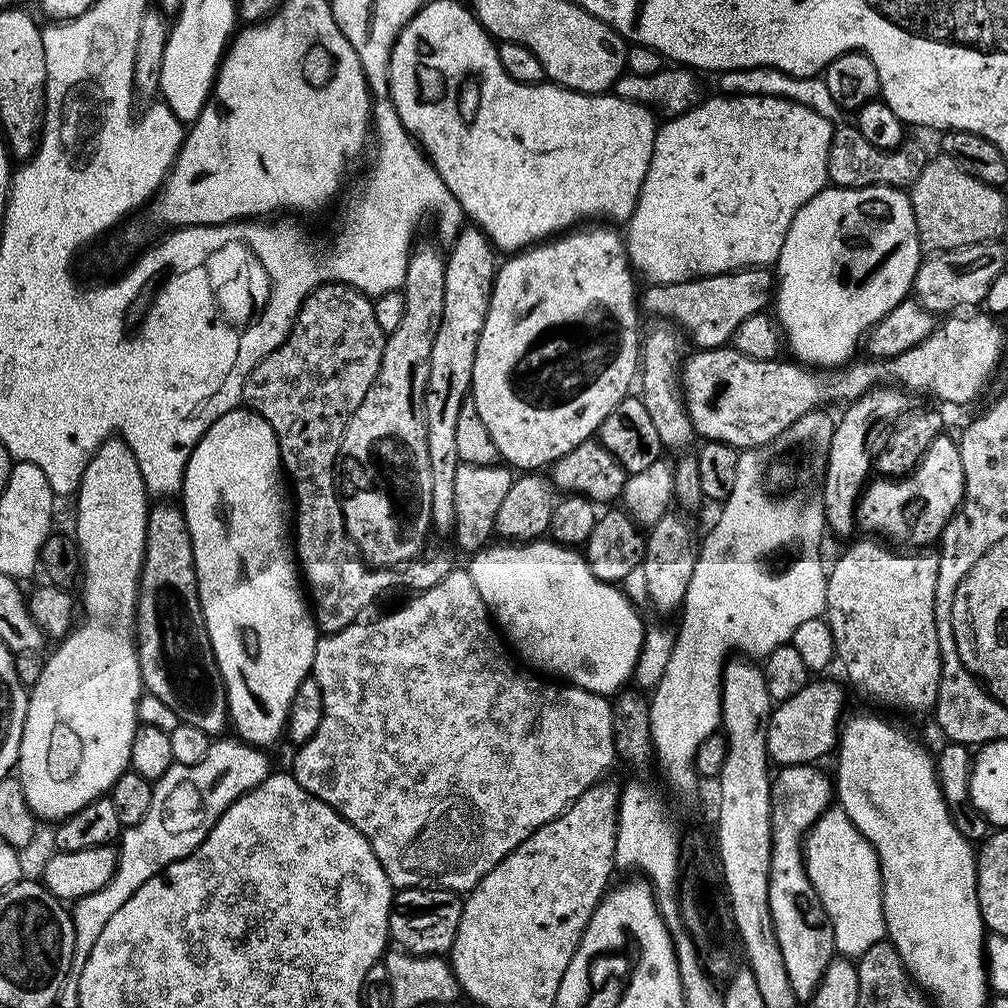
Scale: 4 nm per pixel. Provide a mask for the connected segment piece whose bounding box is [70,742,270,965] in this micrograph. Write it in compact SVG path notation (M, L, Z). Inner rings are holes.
M209 743L206 758L194 766L172 764L160 780L155 781L146 818L133 828L124 828L118 841L118 866L114 878L102 890L75 901L71 905L72 925L76 931L75 963L82 965L94 950L102 926L118 914L118 910L150 878L154 878L175 860L190 855L210 834L218 818L240 796L245 796L270 775L268 760L263 751L250 744Z

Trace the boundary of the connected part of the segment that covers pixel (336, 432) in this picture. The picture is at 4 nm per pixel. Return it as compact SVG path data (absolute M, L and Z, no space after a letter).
M329 282L305 298L296 315L296 323L282 346L275 348L266 358L262 358L262 362L258 362L258 366L254 366L244 387L243 403L270 422L278 438L280 463L290 481L290 492L294 497L294 559L310 593L314 619L319 631L324 634L340 632L346 626L357 623L361 619L360 611L370 607L379 592L394 587L400 580L401 573L397 569L373 570L365 564L364 557L346 530L344 506L334 475L348 419L354 410L358 410L358 406L362 406L362 398L366 398L366 390L370 390L382 366L385 339L382 326L378 326L374 318L372 300L349 284Z

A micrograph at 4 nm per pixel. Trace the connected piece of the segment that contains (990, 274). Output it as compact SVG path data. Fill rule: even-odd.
M987 240L981 244L958 246L954 250L937 252L921 259L916 272L914 299L933 314L952 314L957 310L968 310L971 304L983 305L990 282L1005 271L1003 243Z

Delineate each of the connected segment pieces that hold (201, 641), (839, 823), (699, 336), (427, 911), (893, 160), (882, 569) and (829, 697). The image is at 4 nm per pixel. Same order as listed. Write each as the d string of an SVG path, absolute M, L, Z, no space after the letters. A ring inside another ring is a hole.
M156 502L149 507L148 510L148 529L146 530L146 546L144 547L144 565L140 571L140 596L136 600L136 643L140 654L140 676L144 679L144 687L147 692L154 694L154 698L159 698L161 702L166 702L166 706L170 706L170 710L174 710L174 714L180 723L189 724L190 726L198 726L198 730L205 732L209 738L216 738L220 731L225 727L229 727L230 719L228 713L228 695L224 689L224 680L220 676L218 670L218 662L214 658L214 650L210 646L210 634L206 630L206 622L202 614L202 606L200 605L200 595L198 594L198 578L196 577L196 567L194 566L194 546L190 538L190 530L188 524L184 520L184 510L179 503L176 502Z
M828 808L806 837L808 876L830 914L836 951L844 958L858 958L870 946L885 939L884 907L880 897L880 860L871 842L850 822L844 809Z
M757 266L754 268L741 268L739 272L723 272L713 276L699 276L696 280L684 280L680 284L649 283L647 287L648 289L645 292L643 289L638 300L643 315L645 317L661 316L664 319L661 321L671 322L673 325L679 326L683 335L691 343L693 340L697 349L703 350L725 347L738 330L738 326L742 326L742 322L746 322L746 318L750 318L750 314L758 314L769 307L774 296L774 276L767 267Z
M404 886L395 893L388 919L391 943L399 951L415 956L444 956L451 953L458 922L462 922L464 902L459 892L439 886Z
M854 126L837 127L830 144L828 179L838 188L890 186L908 190L914 182L918 182L918 174L922 174L922 166L926 166L929 158L929 153L924 153L920 144L908 142L892 152L883 152L878 150L878 146L870 146L870 142L866 142L866 138L862 138L862 134Z
M853 539L853 544L837 558L836 565L827 569L826 619L834 638L835 659L844 663L849 682L862 695L888 708L897 708L900 712L931 713L936 706L942 678L942 658L936 629L940 557L932 550L897 550L883 539L868 539L872 540Z
M813 679L794 698L779 701L768 717L768 759L773 765L815 765L838 744L840 711L844 708L844 692L832 680Z

